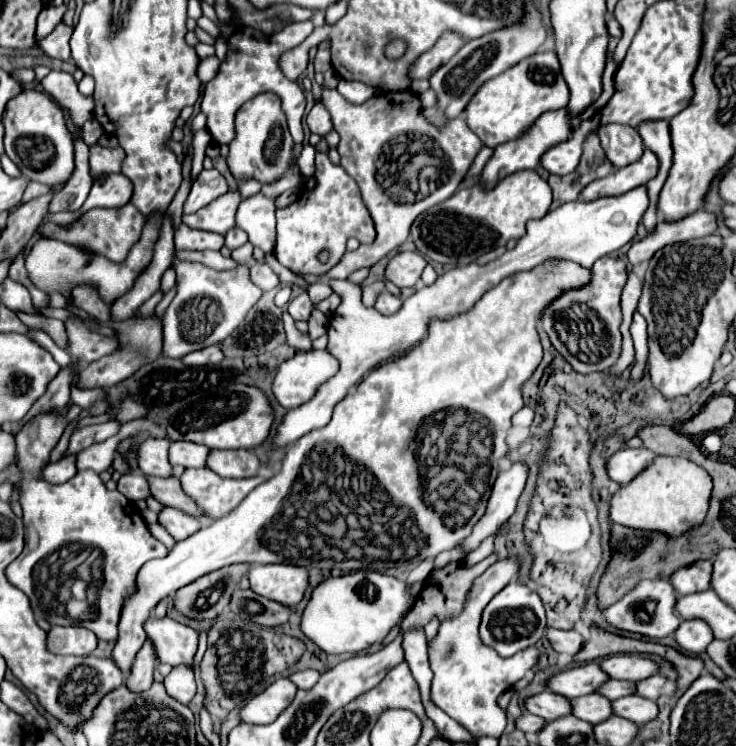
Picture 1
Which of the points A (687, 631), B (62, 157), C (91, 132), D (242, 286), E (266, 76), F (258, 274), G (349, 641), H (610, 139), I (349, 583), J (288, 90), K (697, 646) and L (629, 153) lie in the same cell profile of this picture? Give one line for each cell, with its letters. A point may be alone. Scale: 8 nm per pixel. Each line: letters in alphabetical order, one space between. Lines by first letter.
A K
B
C
D
E J
F
G I
H L

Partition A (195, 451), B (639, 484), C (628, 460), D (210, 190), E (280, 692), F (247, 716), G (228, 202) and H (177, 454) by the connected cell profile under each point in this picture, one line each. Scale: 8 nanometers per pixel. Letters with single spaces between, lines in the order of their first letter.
A H
B
C
D
E F
G

